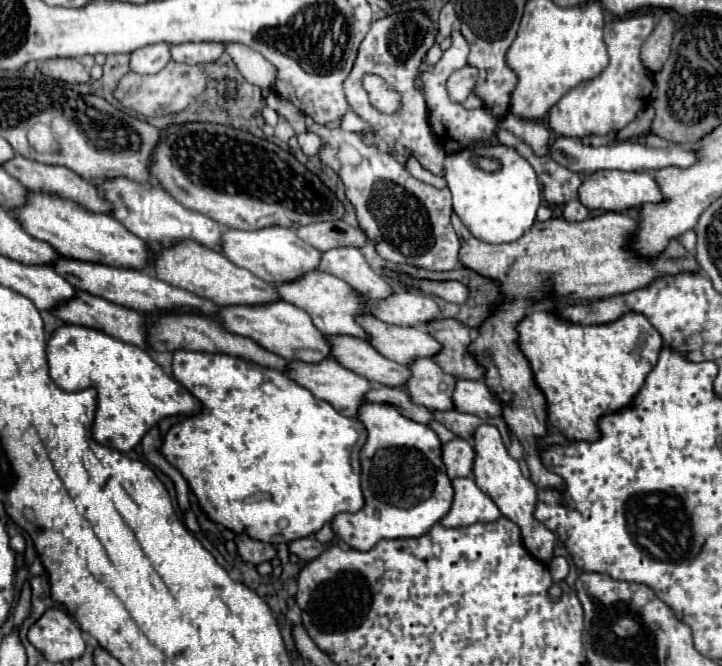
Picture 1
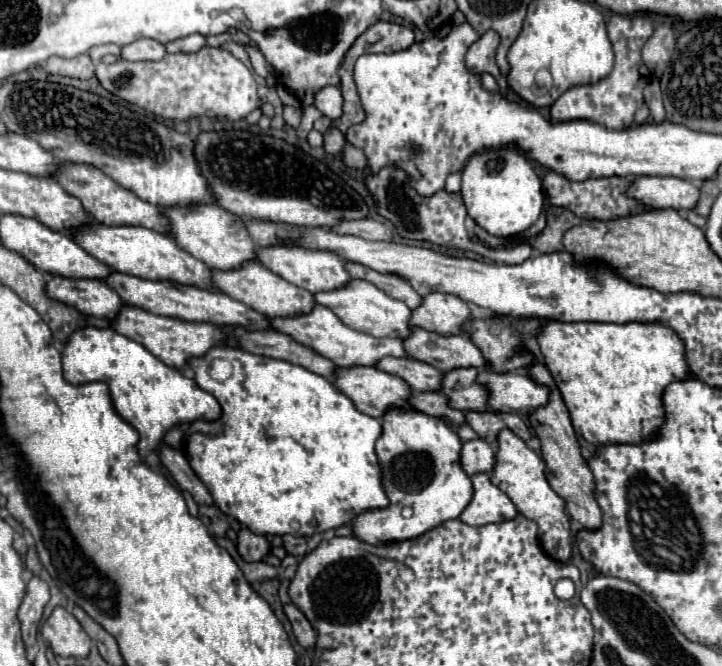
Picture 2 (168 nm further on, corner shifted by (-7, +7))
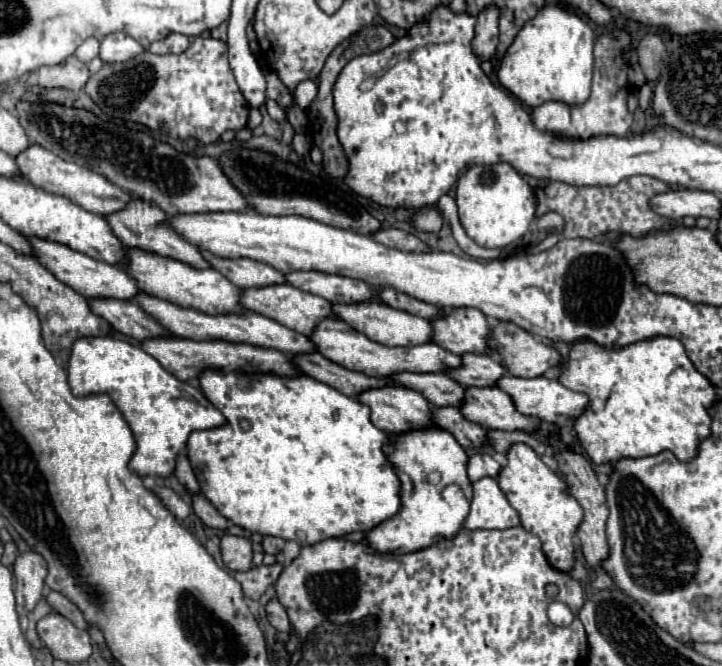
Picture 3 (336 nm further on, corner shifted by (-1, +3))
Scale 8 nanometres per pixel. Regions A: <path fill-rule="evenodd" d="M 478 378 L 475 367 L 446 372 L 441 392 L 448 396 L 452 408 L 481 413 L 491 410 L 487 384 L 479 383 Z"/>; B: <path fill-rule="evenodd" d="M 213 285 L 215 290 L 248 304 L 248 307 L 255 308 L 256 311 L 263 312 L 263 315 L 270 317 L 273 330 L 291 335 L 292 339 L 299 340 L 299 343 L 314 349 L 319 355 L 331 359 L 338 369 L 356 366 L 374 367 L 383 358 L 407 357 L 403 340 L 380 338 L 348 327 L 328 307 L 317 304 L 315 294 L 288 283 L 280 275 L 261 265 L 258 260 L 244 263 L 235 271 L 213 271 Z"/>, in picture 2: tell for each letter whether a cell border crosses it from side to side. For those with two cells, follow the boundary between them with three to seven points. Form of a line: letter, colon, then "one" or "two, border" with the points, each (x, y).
A: one
B: two, border (316, 303), (311, 311), (306, 314), (274, 317), (271, 320)

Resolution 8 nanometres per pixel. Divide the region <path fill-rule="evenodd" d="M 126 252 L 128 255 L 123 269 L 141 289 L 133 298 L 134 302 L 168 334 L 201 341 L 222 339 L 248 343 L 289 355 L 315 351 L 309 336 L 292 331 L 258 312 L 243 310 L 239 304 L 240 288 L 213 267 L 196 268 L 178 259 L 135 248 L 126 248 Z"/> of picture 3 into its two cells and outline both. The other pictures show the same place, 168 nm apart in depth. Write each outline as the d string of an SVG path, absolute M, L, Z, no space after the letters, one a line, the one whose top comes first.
M126 248L126 252L128 255L123 269L136 281L141 292L208 315L243 311L239 304L240 288L213 267L196 268L178 259L166 258L162 255L151 254L151 251L135 248Z
M138 292L133 300L142 308L142 311L155 319L168 334L176 335L176 337L201 341L222 339L232 343L248 343L248 345L256 345L256 347L276 349L276 351L282 351L282 353L289 355L315 351L314 344L310 341L309 336L292 331L289 327L284 327L281 323L255 311L243 310L241 312L208 315L202 311L196 311L196 309L180 307L176 303L143 292Z

